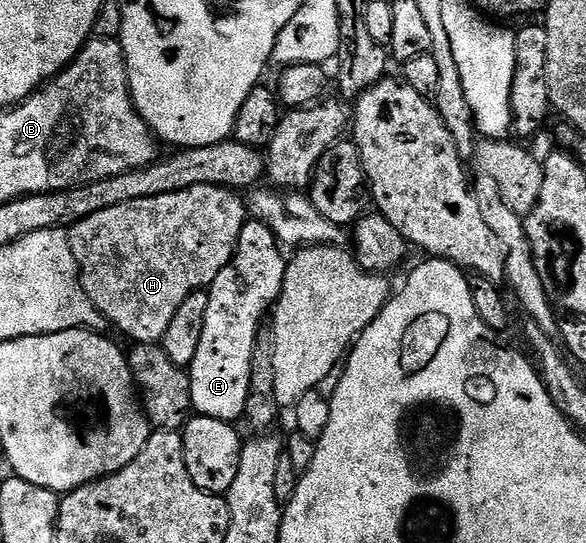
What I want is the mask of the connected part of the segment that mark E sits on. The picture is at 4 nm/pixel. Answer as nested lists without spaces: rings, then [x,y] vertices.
[[[248,219],[244,224],[239,241],[235,247],[233,258],[217,274],[207,292],[209,310],[205,310],[205,330],[201,330],[201,343],[197,346],[197,358],[193,358],[189,375],[191,377],[191,406],[198,415],[217,418],[228,422],[238,421],[245,413],[245,402],[249,398],[249,374],[253,362],[253,350],[259,337],[259,329],[264,327],[263,315],[270,313],[275,301],[281,294],[281,286],[285,282],[287,260],[283,256],[284,249],[269,230],[259,220]]]

